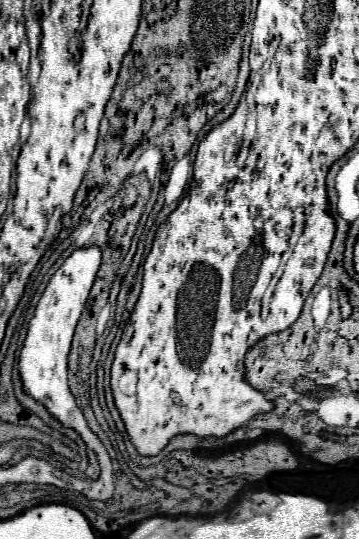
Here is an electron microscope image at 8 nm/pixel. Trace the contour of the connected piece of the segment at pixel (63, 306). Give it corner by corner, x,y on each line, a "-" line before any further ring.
90,246
90,248
78,248
74,250
64,264
54,272
54,276
50,278
36,310
34,316
28,324
28,332
26,332
26,340
20,352
20,360
18,360
18,370
20,370
20,378
22,378
22,386
24,392
28,396
32,396
36,402
44,404
46,410
62,424
68,426
72,430
76,430
84,444
96,452
98,456
98,464
100,464
100,476
98,480
80,480
80,478
72,478
72,486
74,490
82,492
84,496
92,498
92,500
108,500
114,492
114,476
112,476
112,462
110,456
104,448
104,444
100,442
100,438
88,428
88,422
82,416
82,410
76,406
76,400
68,388
68,380
66,380
66,372
68,372
68,352
70,352
70,342
74,336
74,328
76,322
84,310
86,298
90,294
92,282
96,278
96,272
100,268
100,258
102,252
98,246

